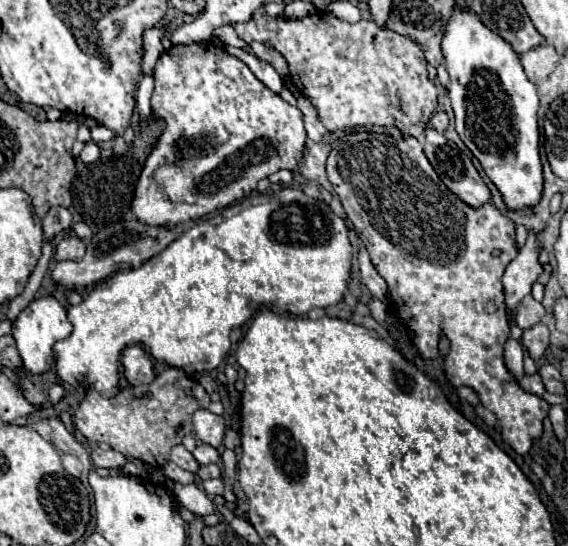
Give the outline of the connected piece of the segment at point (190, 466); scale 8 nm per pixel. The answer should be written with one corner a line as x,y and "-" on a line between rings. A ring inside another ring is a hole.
175,445
171,449
171,461
177,463
181,469
191,471
191,473
197,473
199,471
199,463
193,459
193,453
187,451
183,445

